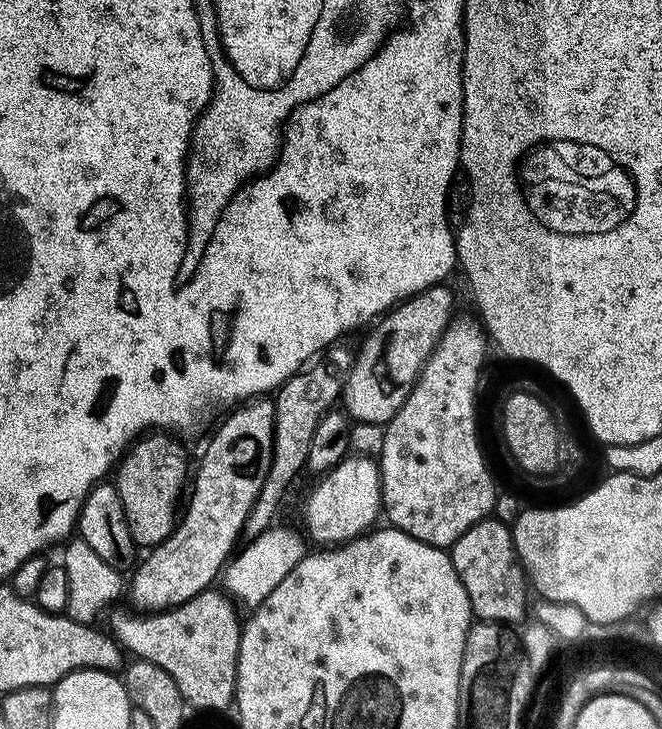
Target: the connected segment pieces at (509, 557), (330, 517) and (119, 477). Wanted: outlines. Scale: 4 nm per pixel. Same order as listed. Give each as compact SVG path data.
M485 518L479 520L458 542L454 542L450 549L450 555L454 562L454 570L462 578L462 586L466 586L466 594L470 598L470 606L473 613L480 620L490 620L505 626L515 625L515 620L520 620L524 616L524 607L528 604L528 596L524 593L526 588L526 573L520 563L519 556L516 555L516 547L512 541L512 530L509 525L503 524L495 518Z
M348 454L315 482L304 500L303 531L316 546L347 544L365 535L377 523L375 520L381 519L380 465L373 457Z
M163 430L149 431L121 455L114 469L114 483L122 498L126 526L130 526L130 534L137 549L155 548L171 534L178 523L176 503L180 500L180 491L183 488L185 491L189 483L190 464L188 468L176 440L179 439Z

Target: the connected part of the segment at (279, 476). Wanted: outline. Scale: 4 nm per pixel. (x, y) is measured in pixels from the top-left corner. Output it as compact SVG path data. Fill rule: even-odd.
M337 342L331 348L325 348L319 356L308 361L299 368L281 388L274 393L274 434L272 435L272 457L270 470L266 474L266 482L262 482L262 490L246 518L244 536L251 538L262 534L273 527L276 511L292 484L292 479L299 472L305 471L310 442L313 441L314 430L325 413L335 409L344 395L344 383L352 369L353 349L343 348Z

